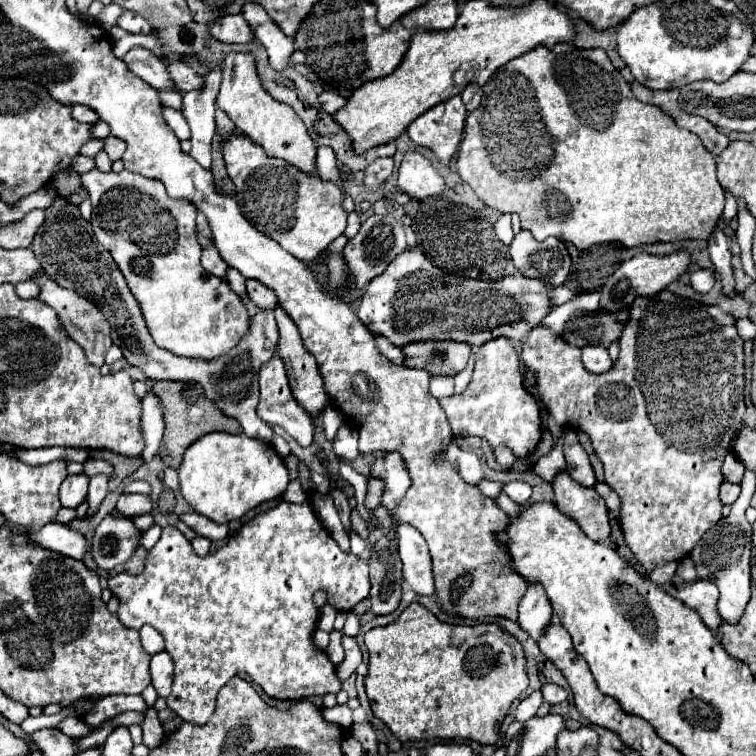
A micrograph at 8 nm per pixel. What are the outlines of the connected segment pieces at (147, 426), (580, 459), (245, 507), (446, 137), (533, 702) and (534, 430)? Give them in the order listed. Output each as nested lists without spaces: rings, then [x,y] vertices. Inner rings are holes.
[[[148,392],[148,396],[142,400],[142,428],[144,428],[144,462],[150,462],[160,446],[162,434],[164,434],[164,422],[162,422],[162,408],[158,398]]]
[[[566,430],[562,446],[564,446],[564,456],[566,456],[566,462],[568,462],[570,478],[580,482],[582,486],[594,486],[596,476],[594,476],[594,470],[590,466],[586,450],[578,442],[578,432],[576,430]]]
[[[244,432],[204,434],[186,450],[178,474],[184,500],[194,512],[218,524],[238,520],[258,504],[282,496],[290,482],[284,460],[276,454],[272,444],[250,438]]]
[[[458,94],[418,116],[406,132],[414,144],[430,148],[444,166],[450,166],[462,142],[464,118],[466,108]]]
[[[536,690],[536,692],[532,692],[530,696],[526,696],[518,704],[518,708],[516,708],[516,720],[526,722],[526,718],[536,716],[536,710],[540,708],[540,704],[542,704],[542,694],[540,694],[540,690]]]
[[[506,338],[486,342],[476,352],[474,378],[460,396],[438,400],[448,416],[454,436],[480,436],[492,448],[508,446],[516,458],[526,458],[534,452],[542,438],[542,420],[536,398],[524,390],[520,374],[520,356],[516,346]]]

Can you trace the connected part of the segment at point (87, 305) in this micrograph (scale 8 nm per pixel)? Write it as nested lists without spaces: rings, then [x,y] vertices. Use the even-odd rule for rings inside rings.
[[[40,274],[34,282],[36,282],[36,284],[40,286],[40,290],[42,290],[40,296],[38,296],[38,300],[44,302],[44,304],[48,304],[50,308],[54,308],[54,310],[58,312],[60,322],[62,322],[64,330],[70,334],[70,338],[72,338],[74,342],[78,342],[78,344],[84,348],[88,360],[90,360],[94,366],[102,366],[102,364],[104,364],[104,356],[106,356],[106,352],[108,352],[110,346],[112,346],[110,324],[108,324],[108,320],[104,318],[104,314],[102,314],[90,300],[80,298],[74,290],[66,290],[66,288],[62,288],[62,286],[58,286],[58,284],[56,284],[52,278],[48,278],[46,274]]]

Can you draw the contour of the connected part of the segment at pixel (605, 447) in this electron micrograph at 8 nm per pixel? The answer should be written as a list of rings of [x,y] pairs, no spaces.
[[[662,290],[660,294],[656,294],[652,298],[636,298],[634,304],[630,306],[630,314],[632,314],[632,320],[624,326],[624,332],[620,338],[620,360],[618,360],[618,364],[612,366],[612,370],[608,370],[604,374],[586,372],[581,360],[581,349],[570,346],[562,338],[554,338],[554,334],[542,325],[534,328],[524,340],[522,360],[524,360],[526,368],[536,374],[536,378],[538,378],[536,386],[538,386],[540,400],[546,404],[552,418],[562,428],[578,426],[582,432],[586,432],[590,436],[596,456],[604,464],[606,484],[612,490],[616,490],[616,494],[622,500],[622,530],[624,530],[626,544],[632,550],[632,554],[638,558],[638,562],[644,566],[644,570],[652,572],[656,566],[664,566],[666,562],[686,558],[692,552],[692,548],[696,546],[696,542],[702,538],[702,534],[708,532],[722,518],[720,516],[722,502],[718,496],[720,484],[722,484],[720,468],[728,454],[730,440],[736,434],[734,430],[738,430],[738,426],[742,424],[742,416],[746,410],[746,406],[744,406],[744,352],[742,352],[744,342],[738,336],[736,320],[730,314],[726,314],[718,306],[706,306],[706,304],[702,304],[702,306],[692,304],[690,308],[688,308],[688,304],[680,306],[680,296],[676,296],[668,290]]]

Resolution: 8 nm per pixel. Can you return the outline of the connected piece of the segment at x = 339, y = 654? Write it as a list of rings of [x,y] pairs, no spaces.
[[[330,632],[330,644],[326,648],[328,658],[334,662],[334,666],[338,666],[344,660],[344,648],[342,648],[342,632]]]

